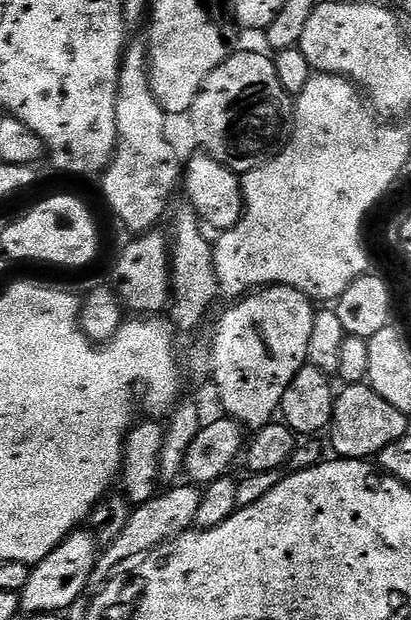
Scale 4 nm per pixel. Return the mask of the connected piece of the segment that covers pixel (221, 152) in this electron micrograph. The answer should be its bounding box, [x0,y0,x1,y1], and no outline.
[188,53,295,176]

